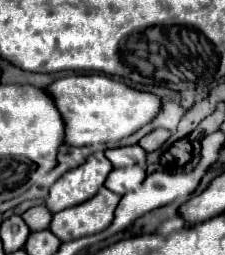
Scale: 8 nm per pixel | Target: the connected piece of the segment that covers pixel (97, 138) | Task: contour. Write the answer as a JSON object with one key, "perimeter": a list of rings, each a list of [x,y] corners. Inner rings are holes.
{"perimeter":[[[71,75],[49,85],[55,93],[59,111],[67,121],[67,143],[73,147],[97,145],[97,143],[119,143],[121,139],[137,133],[143,125],[151,123],[163,111],[163,99],[137,91],[109,75]]]}

